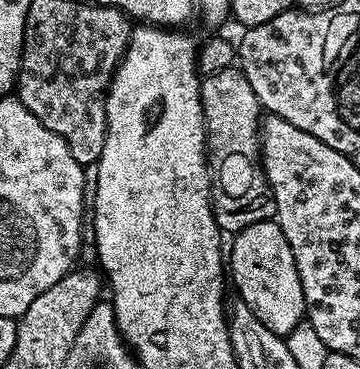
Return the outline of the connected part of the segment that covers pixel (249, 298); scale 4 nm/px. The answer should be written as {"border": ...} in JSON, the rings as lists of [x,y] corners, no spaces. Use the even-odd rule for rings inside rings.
{"border":[[[264,219],[255,225],[247,225],[247,229],[236,232],[232,236],[233,248],[228,248],[227,251],[227,275],[231,280],[231,287],[237,290],[236,294],[247,305],[247,309],[251,309],[251,313],[255,313],[255,317],[259,317],[259,321],[263,321],[263,325],[267,325],[267,329],[271,329],[271,333],[288,337],[293,330],[302,326],[303,320],[306,318],[305,314],[305,298],[303,297],[303,285],[299,281],[299,269],[295,269],[295,257],[291,253],[291,245],[287,245],[287,237],[283,237],[283,229],[273,219]]]}

